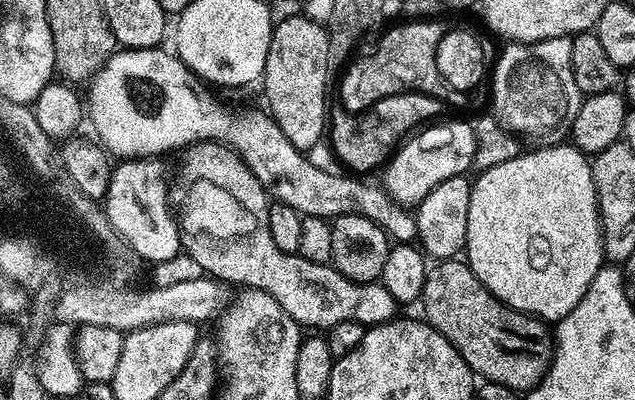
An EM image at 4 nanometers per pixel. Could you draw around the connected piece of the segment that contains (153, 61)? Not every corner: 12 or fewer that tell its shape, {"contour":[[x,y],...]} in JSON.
{"contour":[[165,48],[118,49],[87,118],[118,159],[212,140],[302,216],[416,217],[316,166],[268,113],[228,114]]}

